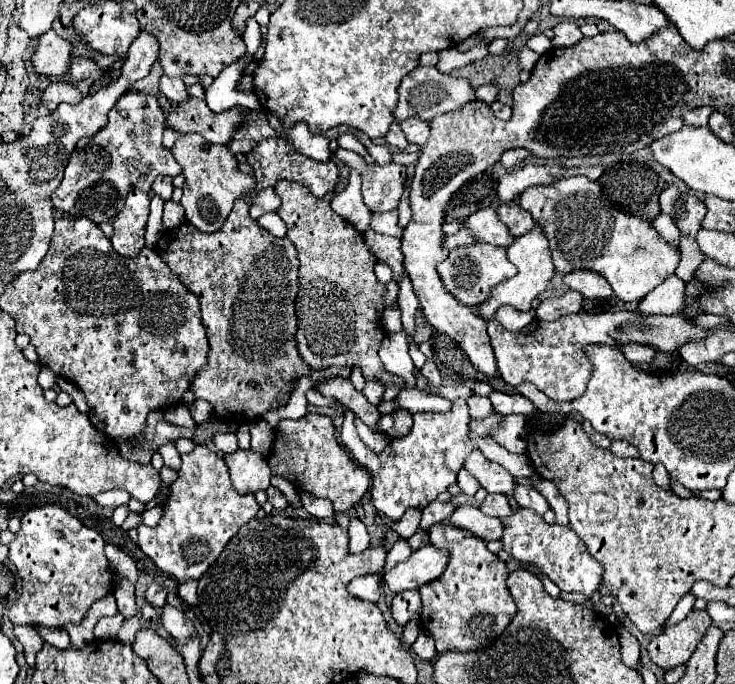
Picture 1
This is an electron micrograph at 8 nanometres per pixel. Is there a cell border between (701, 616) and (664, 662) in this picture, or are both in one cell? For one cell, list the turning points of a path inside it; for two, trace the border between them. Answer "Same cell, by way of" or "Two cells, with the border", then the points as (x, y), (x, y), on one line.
Same cell, by way of (686, 641)

